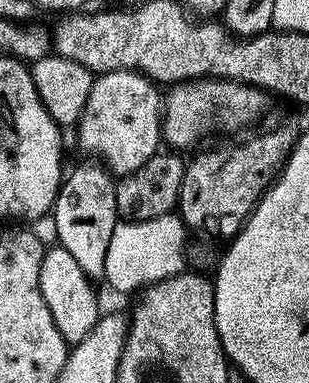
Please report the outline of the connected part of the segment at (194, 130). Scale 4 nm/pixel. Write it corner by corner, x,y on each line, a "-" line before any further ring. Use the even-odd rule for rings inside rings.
199,78
192,82
183,82
172,87
173,90
170,94
166,93
163,98
163,113
161,116
161,136
166,143
170,142
170,147
176,148
178,151
185,152
188,146
193,146
196,144
200,138
205,138
213,129
217,130
237,130
240,126
245,126
248,122
257,122
265,114
265,109
269,106
269,101
271,101
270,95
266,91
262,90
259,86
247,86
244,82
231,82
227,78

